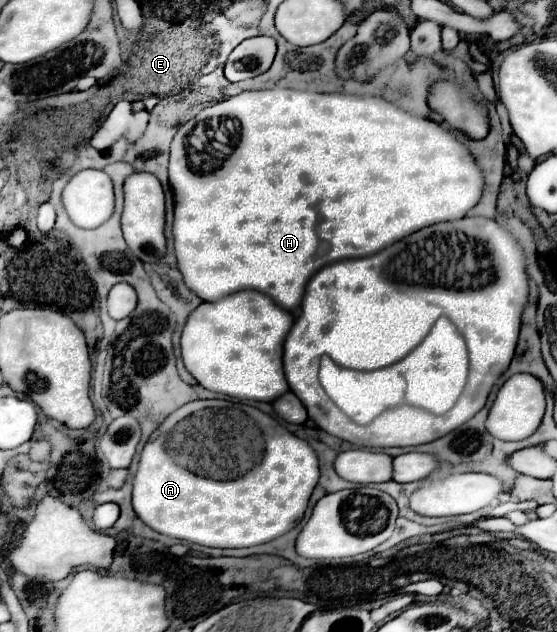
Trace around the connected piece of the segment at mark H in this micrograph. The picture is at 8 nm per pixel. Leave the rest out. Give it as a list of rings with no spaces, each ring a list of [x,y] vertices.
[[[271,88],[259,92],[241,92],[233,98],[227,98],[217,104],[229,104],[223,108],[227,116],[235,116],[241,124],[241,140],[237,150],[227,158],[227,162],[211,172],[211,174],[195,174],[189,168],[179,164],[179,140],[171,144],[171,160],[169,160],[169,182],[175,194],[175,222],[173,222],[173,236],[175,236],[175,256],[177,266],[183,274],[183,280],[191,292],[195,292],[205,302],[215,302],[223,296],[229,296],[239,290],[259,290],[271,296],[279,306],[285,310],[295,310],[301,306],[303,292],[311,276],[321,270],[323,266],[345,260],[345,258],[363,258],[371,256],[411,232],[425,228],[427,224],[437,224],[443,220],[457,220],[463,218],[483,194],[483,172],[475,164],[471,152],[457,140],[451,130],[441,128],[435,120],[417,118],[409,112],[397,108],[393,102],[381,96],[355,96],[355,94],[317,94],[317,92],[303,92],[303,90],[287,90],[287,88]]]

